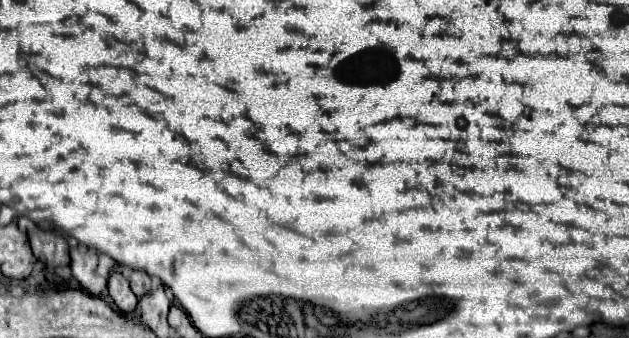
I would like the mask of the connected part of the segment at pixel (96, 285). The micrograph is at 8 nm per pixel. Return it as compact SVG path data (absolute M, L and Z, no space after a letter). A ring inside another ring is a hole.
M70 249L70 267L72 275L80 281L82 289L100 295L106 289L106 279L102 279L96 271L98 265L98 251L96 249Z

